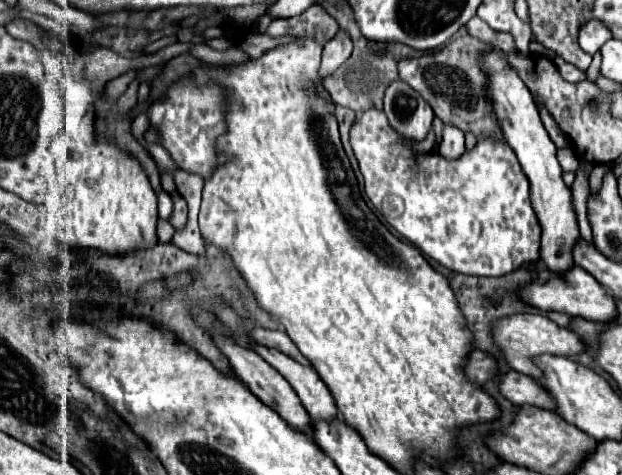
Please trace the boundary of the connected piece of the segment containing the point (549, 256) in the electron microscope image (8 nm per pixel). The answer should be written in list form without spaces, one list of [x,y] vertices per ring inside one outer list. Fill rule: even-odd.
[[[488,54],[484,58],[484,70],[490,74],[490,90],[492,90],[492,108],[504,132],[508,146],[520,160],[524,174],[530,180],[530,202],[534,206],[536,216],[540,218],[542,226],[542,240],[540,240],[540,260],[550,272],[564,272],[574,264],[572,248],[580,240],[578,220],[572,206],[572,192],[562,182],[562,168],[556,160],[556,146],[550,140],[534,98],[526,84],[522,84],[520,76],[506,64],[502,54]]]

